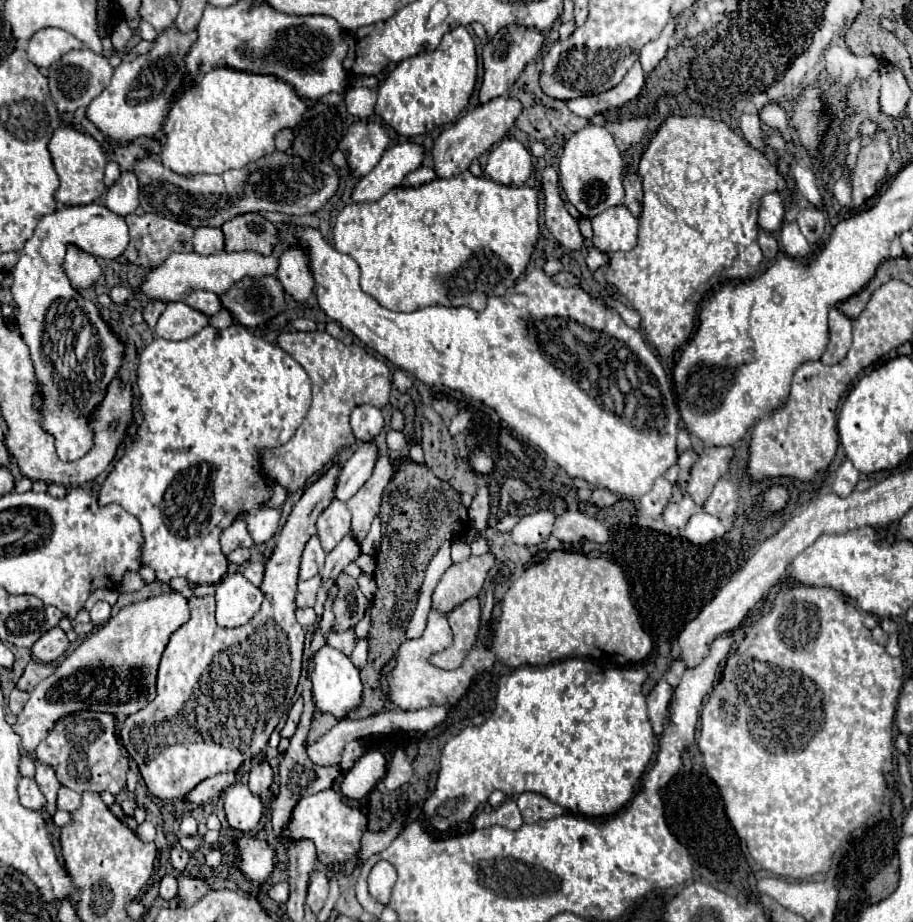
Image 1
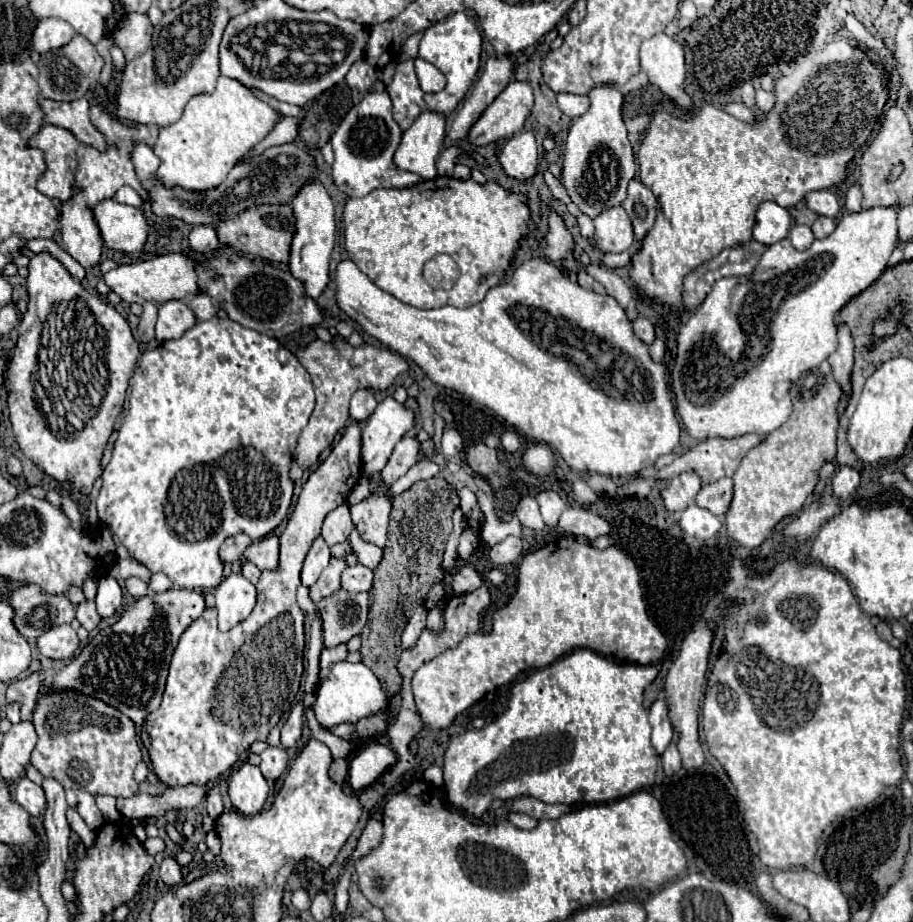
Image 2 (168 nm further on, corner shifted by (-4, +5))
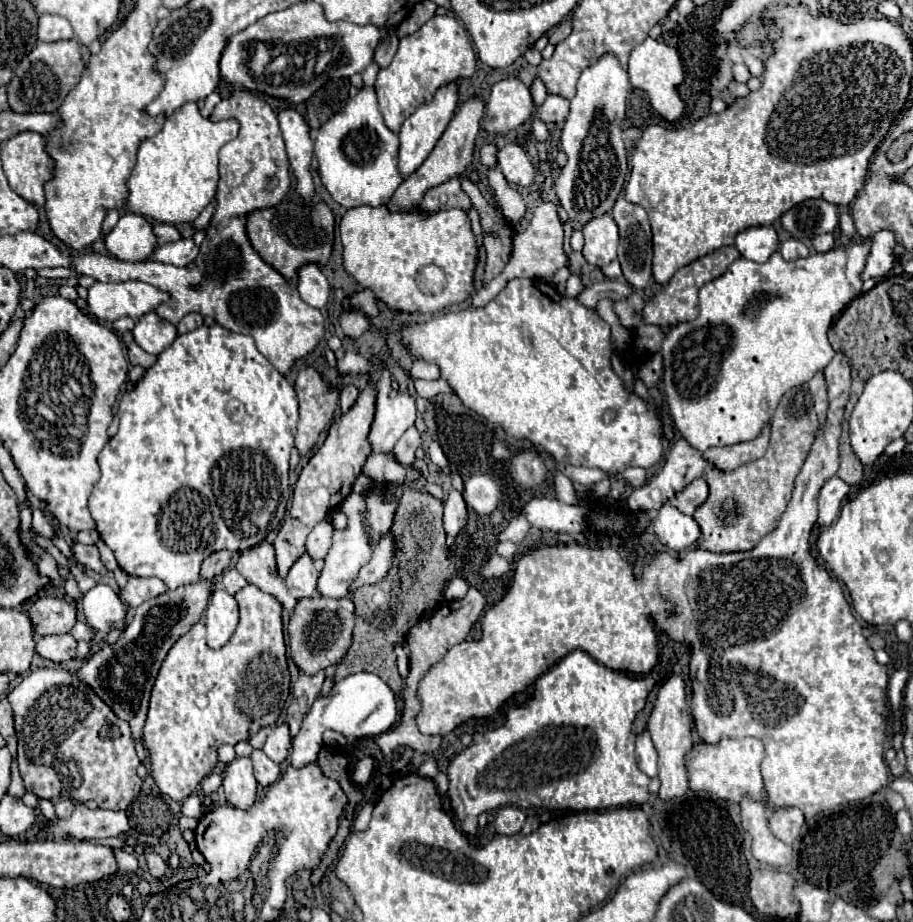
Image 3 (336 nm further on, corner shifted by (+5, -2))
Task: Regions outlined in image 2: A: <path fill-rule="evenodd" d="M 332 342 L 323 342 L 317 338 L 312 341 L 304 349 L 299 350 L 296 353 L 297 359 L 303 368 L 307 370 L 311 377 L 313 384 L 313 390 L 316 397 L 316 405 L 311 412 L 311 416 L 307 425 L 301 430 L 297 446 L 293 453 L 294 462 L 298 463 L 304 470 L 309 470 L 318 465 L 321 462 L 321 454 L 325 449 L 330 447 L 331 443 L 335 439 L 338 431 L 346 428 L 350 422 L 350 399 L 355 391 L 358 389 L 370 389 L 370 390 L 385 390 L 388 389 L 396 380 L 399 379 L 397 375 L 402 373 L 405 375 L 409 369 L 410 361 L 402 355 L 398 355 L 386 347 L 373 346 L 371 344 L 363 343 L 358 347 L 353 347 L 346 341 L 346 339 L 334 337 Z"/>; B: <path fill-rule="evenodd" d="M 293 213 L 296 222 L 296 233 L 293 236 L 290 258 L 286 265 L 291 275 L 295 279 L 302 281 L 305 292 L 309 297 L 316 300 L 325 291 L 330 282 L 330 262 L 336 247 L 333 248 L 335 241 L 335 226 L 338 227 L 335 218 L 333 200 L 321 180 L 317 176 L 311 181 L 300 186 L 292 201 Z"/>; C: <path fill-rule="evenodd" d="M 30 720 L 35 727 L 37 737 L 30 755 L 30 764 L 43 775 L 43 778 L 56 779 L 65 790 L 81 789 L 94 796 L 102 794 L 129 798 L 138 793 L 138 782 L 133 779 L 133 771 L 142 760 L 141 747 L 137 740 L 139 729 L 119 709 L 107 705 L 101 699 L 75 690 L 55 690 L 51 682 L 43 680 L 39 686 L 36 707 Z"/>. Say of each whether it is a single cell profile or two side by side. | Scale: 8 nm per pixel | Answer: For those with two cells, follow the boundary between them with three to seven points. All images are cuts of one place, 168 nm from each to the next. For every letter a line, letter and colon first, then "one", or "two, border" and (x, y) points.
A: one
B: one
C: one

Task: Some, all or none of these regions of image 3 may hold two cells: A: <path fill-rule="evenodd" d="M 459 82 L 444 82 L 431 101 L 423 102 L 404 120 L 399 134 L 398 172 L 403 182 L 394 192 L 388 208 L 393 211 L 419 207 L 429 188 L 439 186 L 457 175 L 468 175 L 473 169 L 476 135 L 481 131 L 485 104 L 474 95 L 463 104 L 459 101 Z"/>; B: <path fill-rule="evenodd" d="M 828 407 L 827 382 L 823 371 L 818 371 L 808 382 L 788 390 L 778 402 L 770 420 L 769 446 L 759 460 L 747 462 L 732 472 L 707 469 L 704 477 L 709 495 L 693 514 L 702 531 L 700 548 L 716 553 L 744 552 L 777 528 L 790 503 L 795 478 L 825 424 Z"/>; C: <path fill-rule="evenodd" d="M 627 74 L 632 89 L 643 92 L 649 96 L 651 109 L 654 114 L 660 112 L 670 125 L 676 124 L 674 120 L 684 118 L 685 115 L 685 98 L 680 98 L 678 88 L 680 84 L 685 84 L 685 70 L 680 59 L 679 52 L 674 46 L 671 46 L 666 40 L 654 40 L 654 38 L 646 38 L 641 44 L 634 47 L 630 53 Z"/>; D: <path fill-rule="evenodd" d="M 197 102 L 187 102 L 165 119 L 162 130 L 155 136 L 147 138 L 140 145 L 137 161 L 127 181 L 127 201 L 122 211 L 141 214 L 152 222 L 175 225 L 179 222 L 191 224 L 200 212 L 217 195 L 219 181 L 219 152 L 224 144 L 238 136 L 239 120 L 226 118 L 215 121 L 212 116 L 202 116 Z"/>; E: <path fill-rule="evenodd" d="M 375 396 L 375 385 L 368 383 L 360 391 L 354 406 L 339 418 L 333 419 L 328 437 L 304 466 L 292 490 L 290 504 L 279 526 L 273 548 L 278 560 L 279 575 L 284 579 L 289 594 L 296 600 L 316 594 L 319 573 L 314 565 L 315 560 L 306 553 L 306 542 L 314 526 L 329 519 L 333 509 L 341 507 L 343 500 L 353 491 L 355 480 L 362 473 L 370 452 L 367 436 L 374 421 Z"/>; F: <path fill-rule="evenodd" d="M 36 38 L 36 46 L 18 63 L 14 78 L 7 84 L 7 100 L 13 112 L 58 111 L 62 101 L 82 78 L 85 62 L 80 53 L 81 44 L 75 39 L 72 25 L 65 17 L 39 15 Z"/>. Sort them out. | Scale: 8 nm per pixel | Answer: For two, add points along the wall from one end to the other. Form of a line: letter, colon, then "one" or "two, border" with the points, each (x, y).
A: two, border (459, 103), (447, 126), (423, 162), (403, 179)
B: one
C: one
D: one
E: two, border (305, 553), (289, 568), (284, 579)
F: two, border (74, 38), (55, 41), (37, 43)

